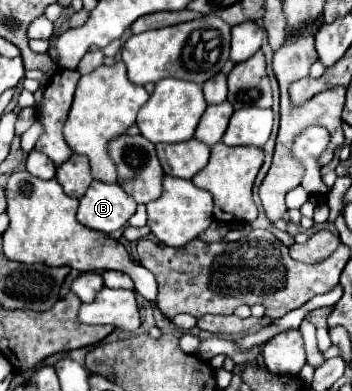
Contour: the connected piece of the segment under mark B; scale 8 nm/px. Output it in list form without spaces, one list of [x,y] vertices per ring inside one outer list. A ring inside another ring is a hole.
[[[93,181],[87,193],[79,199],[77,221],[89,229],[113,233],[121,229],[135,211],[135,199],[127,197],[117,183]]]

